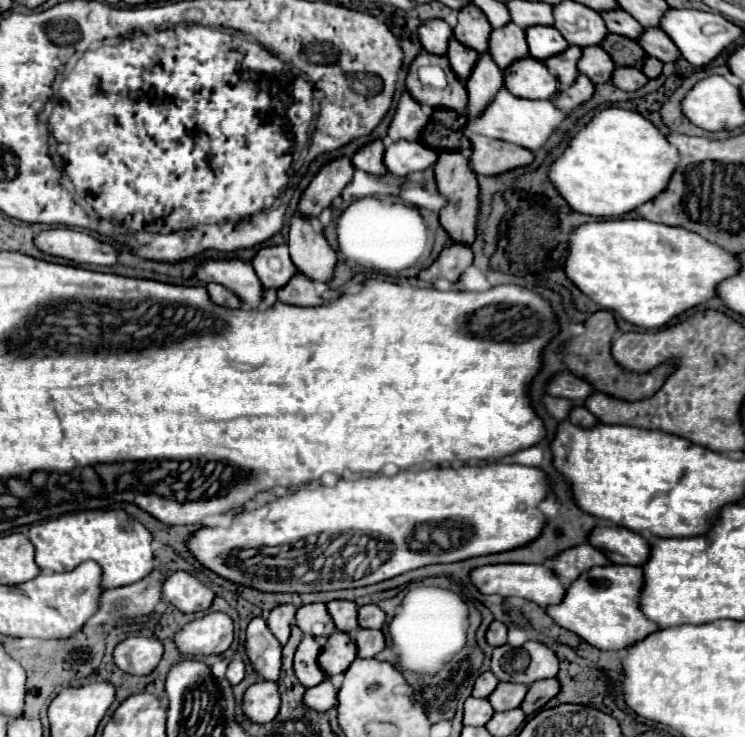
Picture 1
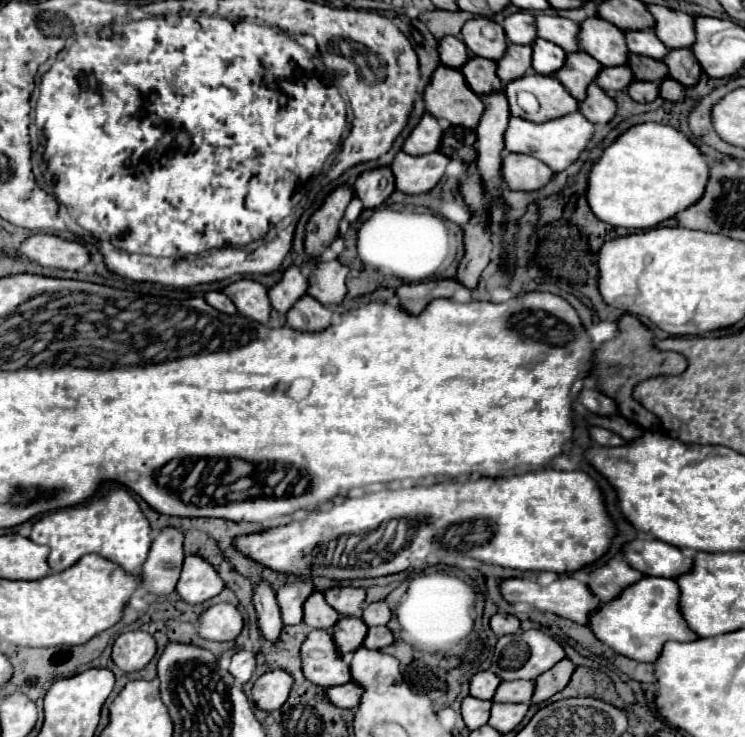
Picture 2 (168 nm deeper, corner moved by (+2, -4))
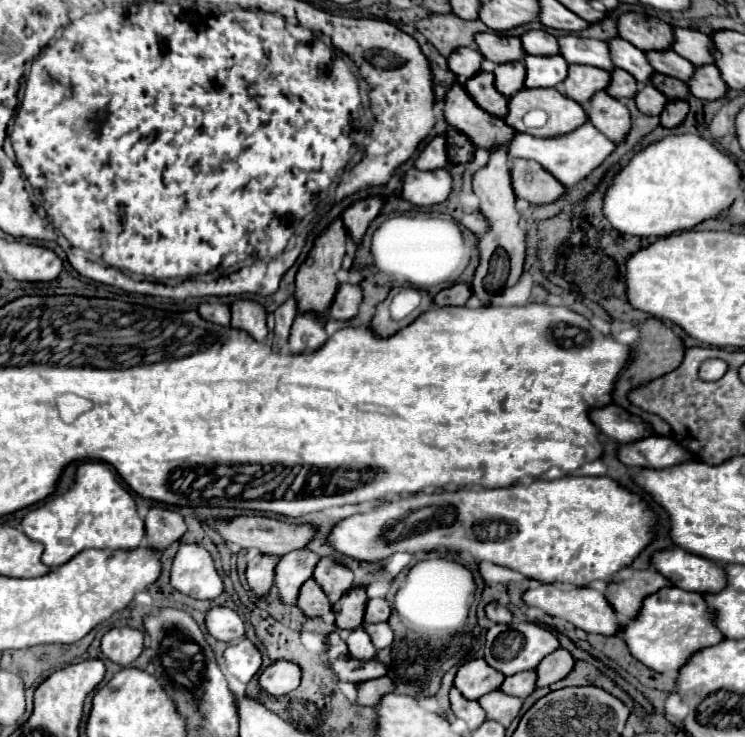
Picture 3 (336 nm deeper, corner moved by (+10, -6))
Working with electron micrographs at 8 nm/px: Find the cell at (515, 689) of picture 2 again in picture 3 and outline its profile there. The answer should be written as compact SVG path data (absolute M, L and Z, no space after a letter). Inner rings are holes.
M522 671L512 677L506 677L500 691L504 691L506 695L512 695L512 697L526 699L534 691L534 683L536 683L536 671Z

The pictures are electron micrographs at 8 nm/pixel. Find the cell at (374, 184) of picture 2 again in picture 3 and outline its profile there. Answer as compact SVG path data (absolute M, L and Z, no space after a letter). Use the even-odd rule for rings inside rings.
M370 195L370 197L354 201L350 207L344 209L344 213L342 213L344 225L348 227L348 231L352 233L356 243L360 243L370 221L380 213L380 209L384 207L384 201L386 199L382 195Z

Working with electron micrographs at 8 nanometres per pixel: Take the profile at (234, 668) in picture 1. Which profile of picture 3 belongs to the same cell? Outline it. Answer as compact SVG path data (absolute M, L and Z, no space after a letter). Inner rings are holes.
M242 639L234 645L230 645L224 651L224 659L226 659L228 671L234 677L238 677L242 683L248 683L256 675L256 671L260 669L260 663L262 663L260 651L248 639Z

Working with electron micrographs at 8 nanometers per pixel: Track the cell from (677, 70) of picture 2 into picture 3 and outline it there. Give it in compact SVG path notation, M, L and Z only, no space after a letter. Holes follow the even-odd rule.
M714 65L696 67L696 75L692 75L692 79L688 79L686 85L694 97L706 99L706 101L720 99L728 89Z

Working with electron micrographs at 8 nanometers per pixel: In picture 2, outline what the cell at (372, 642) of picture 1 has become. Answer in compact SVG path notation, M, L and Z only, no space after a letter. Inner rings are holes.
M370 627L364 639L364 645L368 645L368 649L384 649L392 643L394 643L394 633L388 627Z

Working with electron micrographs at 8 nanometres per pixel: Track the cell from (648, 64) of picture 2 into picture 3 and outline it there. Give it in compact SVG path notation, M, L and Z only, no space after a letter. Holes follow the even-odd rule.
M662 73L652 75L650 83L652 83L658 91L662 91L668 99L688 99L688 95L690 95L690 91L688 91L688 87L686 87L684 81L672 79L672 77L662 75Z

